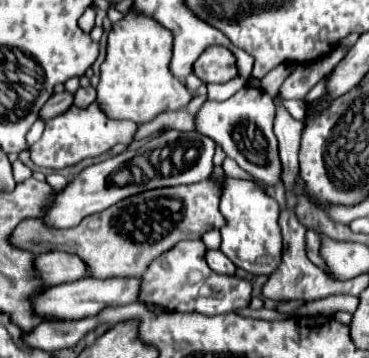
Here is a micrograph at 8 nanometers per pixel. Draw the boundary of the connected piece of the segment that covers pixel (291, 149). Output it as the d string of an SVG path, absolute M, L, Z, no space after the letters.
M277 104L275 108L277 108L277 112L275 112L275 136L279 140L279 154L281 154L281 164L283 164L283 184L289 190L295 190L295 174L299 170L297 152L299 152L303 122L295 120L285 110L285 106Z

